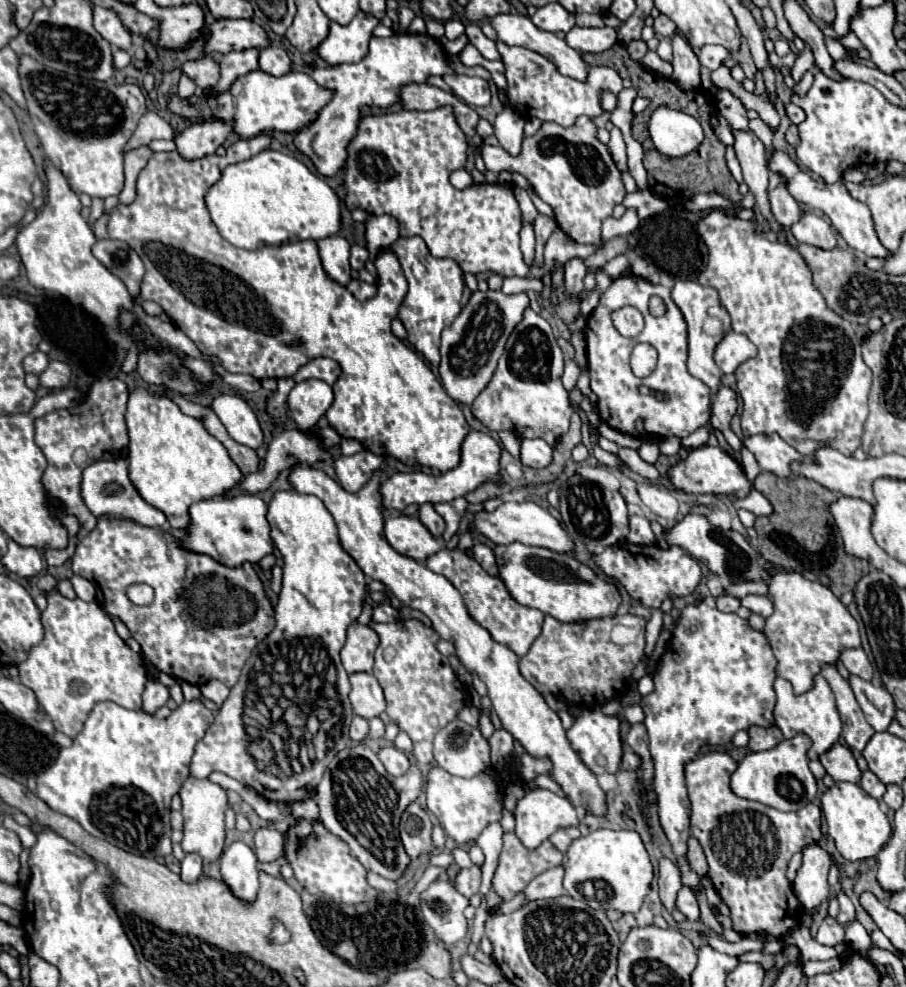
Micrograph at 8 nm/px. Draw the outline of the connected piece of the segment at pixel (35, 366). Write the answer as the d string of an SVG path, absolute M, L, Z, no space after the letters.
M41 350L33 352L31 356L27 356L27 358L23 360L23 368L25 368L27 372L41 374L41 372L43 372L47 366L49 366L49 356L47 356L45 352L41 352Z

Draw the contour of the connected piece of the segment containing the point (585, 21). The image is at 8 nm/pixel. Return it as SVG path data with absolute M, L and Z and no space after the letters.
M577 14L577 26L593 26L593 28L601 28L603 26L603 18L597 14Z

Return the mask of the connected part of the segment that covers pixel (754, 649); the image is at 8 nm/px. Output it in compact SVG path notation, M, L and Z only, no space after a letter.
M707 596L705 600L701 600L701 604L689 604L681 610L679 620L675 620L669 648L659 658L657 670L653 674L655 690L641 698L641 708L645 712L643 724L649 732L649 752L655 764L653 784L657 792L659 822L679 858L681 880L685 886L697 886L701 884L701 880L697 874L689 870L683 858L687 852L687 838L689 838L689 798L685 788L683 766L689 760L693 760L699 748L705 744L711 746L729 744L735 732L747 730L749 726L763 726L763 728L775 726L773 718L773 706L775 706L773 680L777 676L775 668L777 660L773 656L773 650L769 648L769 640L765 640L765 634L761 630L751 628L749 620L745 618L717 610L715 598Z

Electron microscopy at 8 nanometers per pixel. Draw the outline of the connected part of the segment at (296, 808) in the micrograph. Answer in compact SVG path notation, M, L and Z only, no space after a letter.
M311 798L299 800L292 804L292 816L296 821L317 820L319 818L319 808Z

